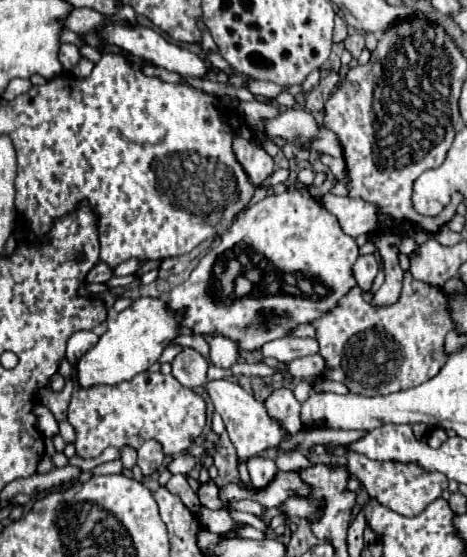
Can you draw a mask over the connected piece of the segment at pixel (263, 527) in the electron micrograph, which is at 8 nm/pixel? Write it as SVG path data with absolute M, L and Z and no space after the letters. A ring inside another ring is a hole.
M230 510L229 514L232 517L232 519L234 519L235 521L248 524L261 531L266 531L269 528L269 526L266 525L262 520L258 519L258 517L252 514L236 510Z

